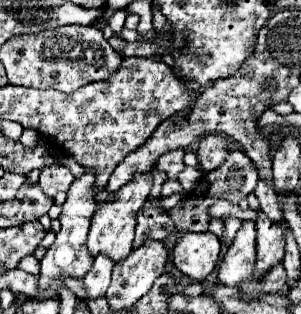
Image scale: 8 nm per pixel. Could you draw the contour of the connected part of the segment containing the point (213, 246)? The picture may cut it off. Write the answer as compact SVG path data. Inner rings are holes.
M186 232L178 238L174 246L174 252L172 252L174 266L188 278L202 282L214 272L218 264L220 248L222 248L220 238L212 232L204 232L204 234Z

